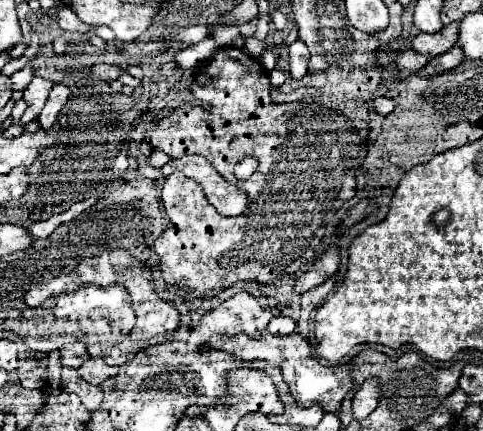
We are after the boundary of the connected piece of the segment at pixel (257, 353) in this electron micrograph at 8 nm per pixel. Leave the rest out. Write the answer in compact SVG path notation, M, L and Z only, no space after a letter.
M263 331L259 339L249 339L245 333L227 337L227 335L217 335L217 341L211 341L209 347L205 347L203 351L217 347L217 349L225 349L231 355L241 357L243 361L255 361L255 359L263 359L267 363L279 365L283 371L283 379L291 389L291 395L295 397L295 401L301 407L309 407L309 405L321 405L323 411L327 413L337 413L341 407L343 397L353 389L353 381L349 377L351 365L337 365L335 371L331 371L313 351L311 343L301 337L299 333L291 333L291 335L283 335L283 337L275 337L269 331Z

